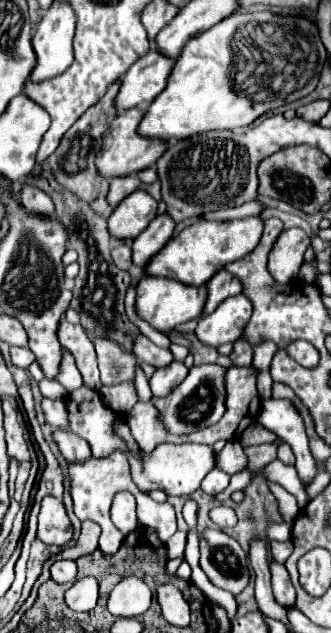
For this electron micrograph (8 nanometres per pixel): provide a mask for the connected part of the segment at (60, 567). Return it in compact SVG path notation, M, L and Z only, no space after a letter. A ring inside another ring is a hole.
M58 560L50 566L50 576L58 584L68 584L76 580L76 562L74 560Z

